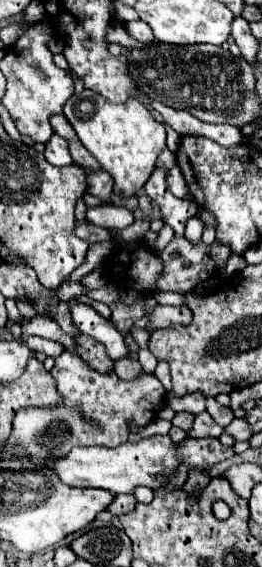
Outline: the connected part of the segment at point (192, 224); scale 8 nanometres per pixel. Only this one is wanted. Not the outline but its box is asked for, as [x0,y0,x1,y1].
[185,217,205,241]

